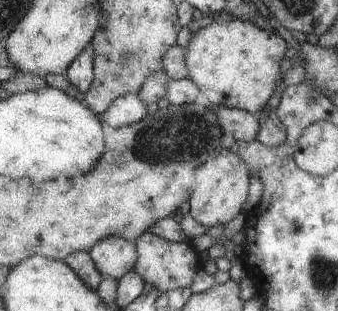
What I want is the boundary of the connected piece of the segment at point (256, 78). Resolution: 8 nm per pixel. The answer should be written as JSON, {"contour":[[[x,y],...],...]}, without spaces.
{"contour":[[[238,18],[210,25],[195,31],[184,50],[188,75],[197,86],[201,100],[210,106],[238,108],[255,114],[268,105],[272,89],[280,82],[278,67],[286,51],[285,37],[267,33],[248,20]]]}

